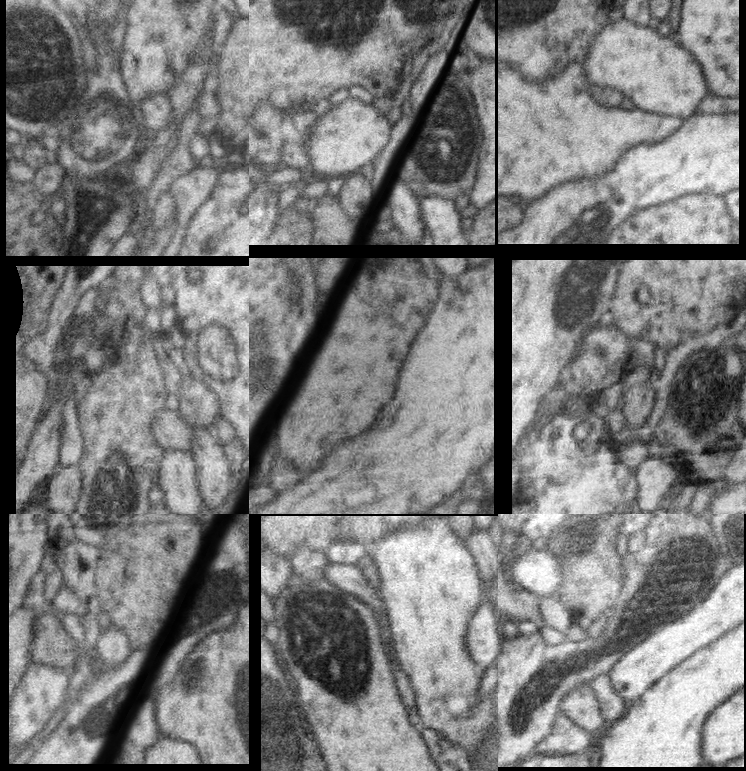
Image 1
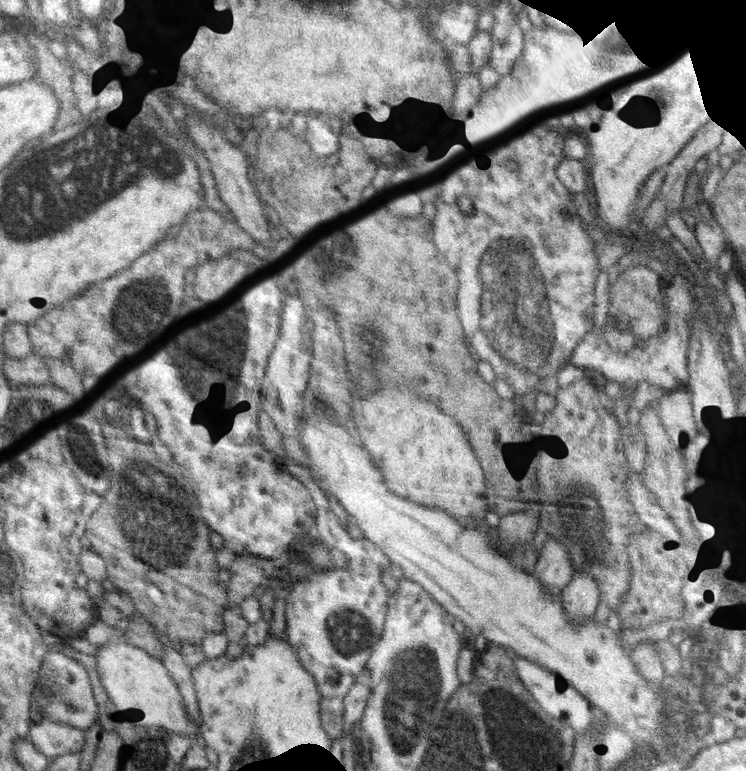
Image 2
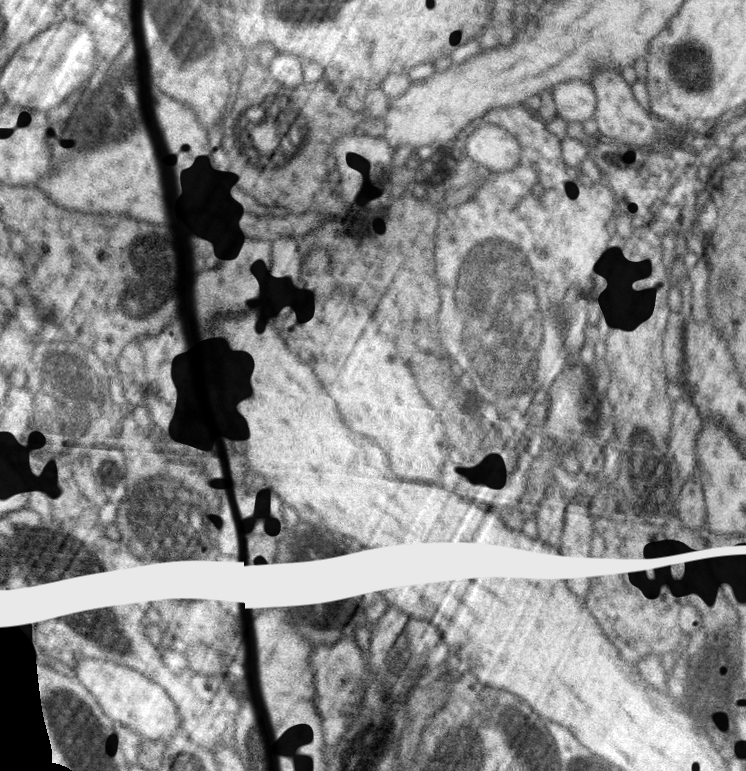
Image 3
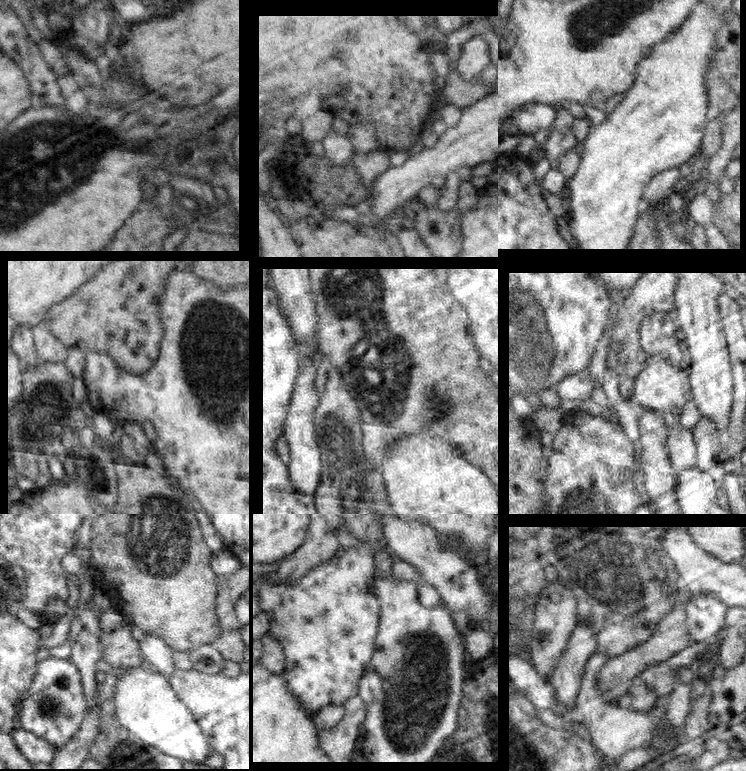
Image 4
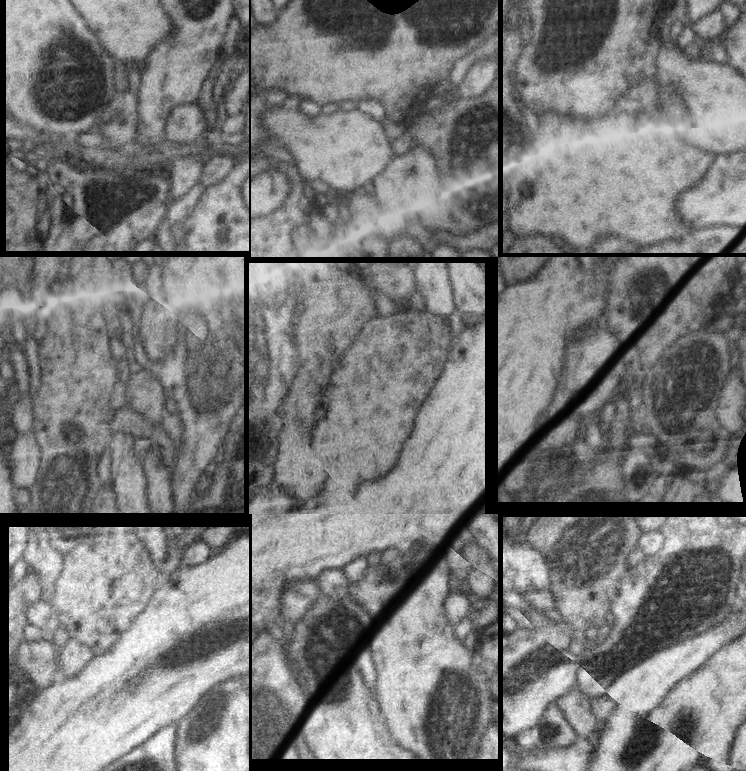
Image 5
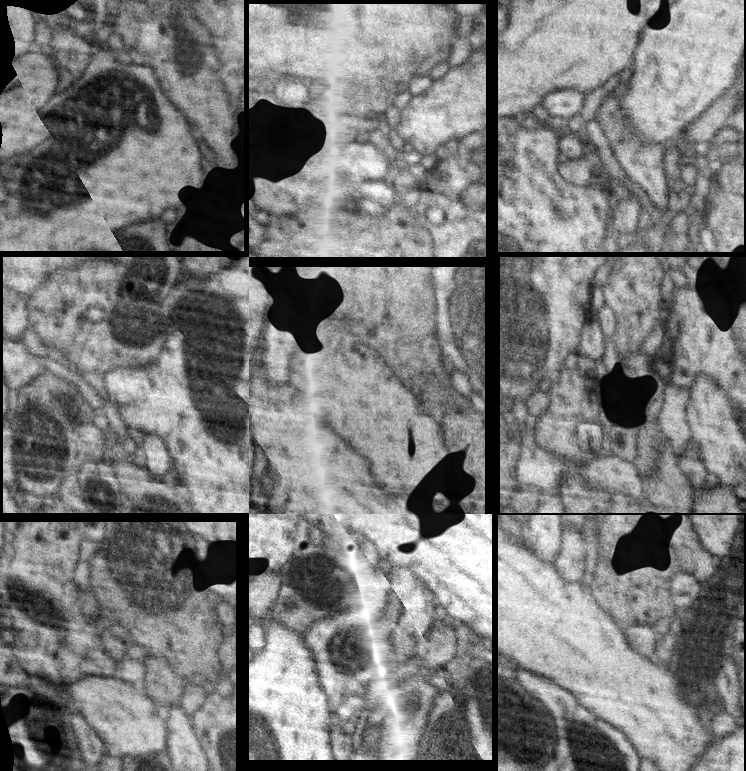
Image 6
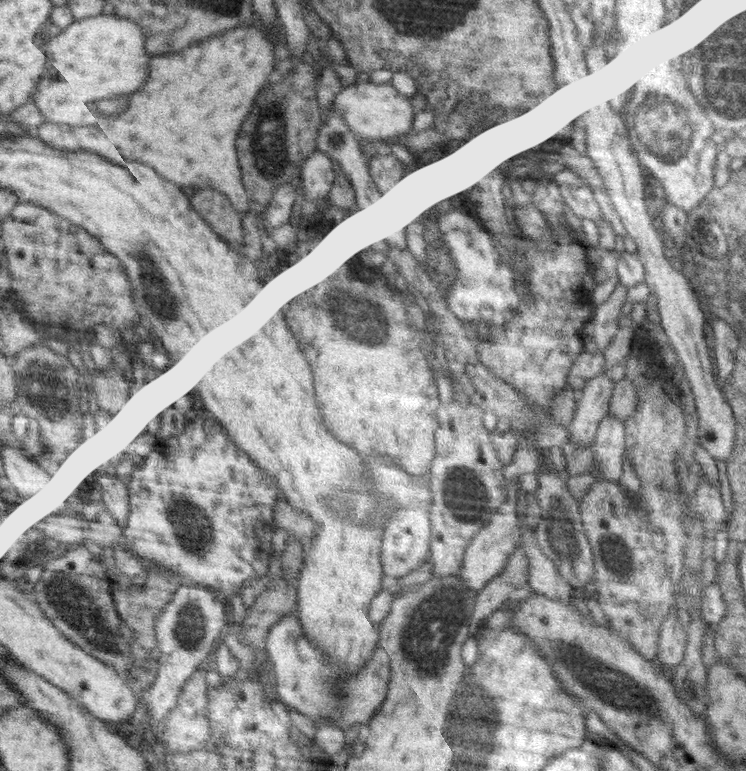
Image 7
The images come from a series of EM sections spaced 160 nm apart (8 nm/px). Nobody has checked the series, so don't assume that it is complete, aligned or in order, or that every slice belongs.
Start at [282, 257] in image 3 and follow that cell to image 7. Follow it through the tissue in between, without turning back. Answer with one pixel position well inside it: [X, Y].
[318, 178]

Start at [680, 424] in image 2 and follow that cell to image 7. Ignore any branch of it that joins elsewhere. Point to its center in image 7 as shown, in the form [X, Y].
[710, 505]

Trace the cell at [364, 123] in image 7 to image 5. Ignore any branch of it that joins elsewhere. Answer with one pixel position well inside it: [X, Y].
[346, 149]

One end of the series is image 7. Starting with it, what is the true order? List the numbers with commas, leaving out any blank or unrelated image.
7, 1, 5, 3, 6, 2, 4

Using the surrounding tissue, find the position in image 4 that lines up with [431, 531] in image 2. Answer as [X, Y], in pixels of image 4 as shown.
[432, 533]

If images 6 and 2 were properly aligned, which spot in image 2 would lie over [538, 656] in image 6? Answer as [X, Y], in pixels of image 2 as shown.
[553, 664]

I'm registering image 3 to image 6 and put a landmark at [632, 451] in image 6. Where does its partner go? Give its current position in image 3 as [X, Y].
[631, 470]

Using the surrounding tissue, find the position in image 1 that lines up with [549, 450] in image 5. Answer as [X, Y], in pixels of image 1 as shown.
[566, 459]

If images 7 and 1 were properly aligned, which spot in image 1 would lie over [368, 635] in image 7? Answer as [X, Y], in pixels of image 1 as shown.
[393, 603]

